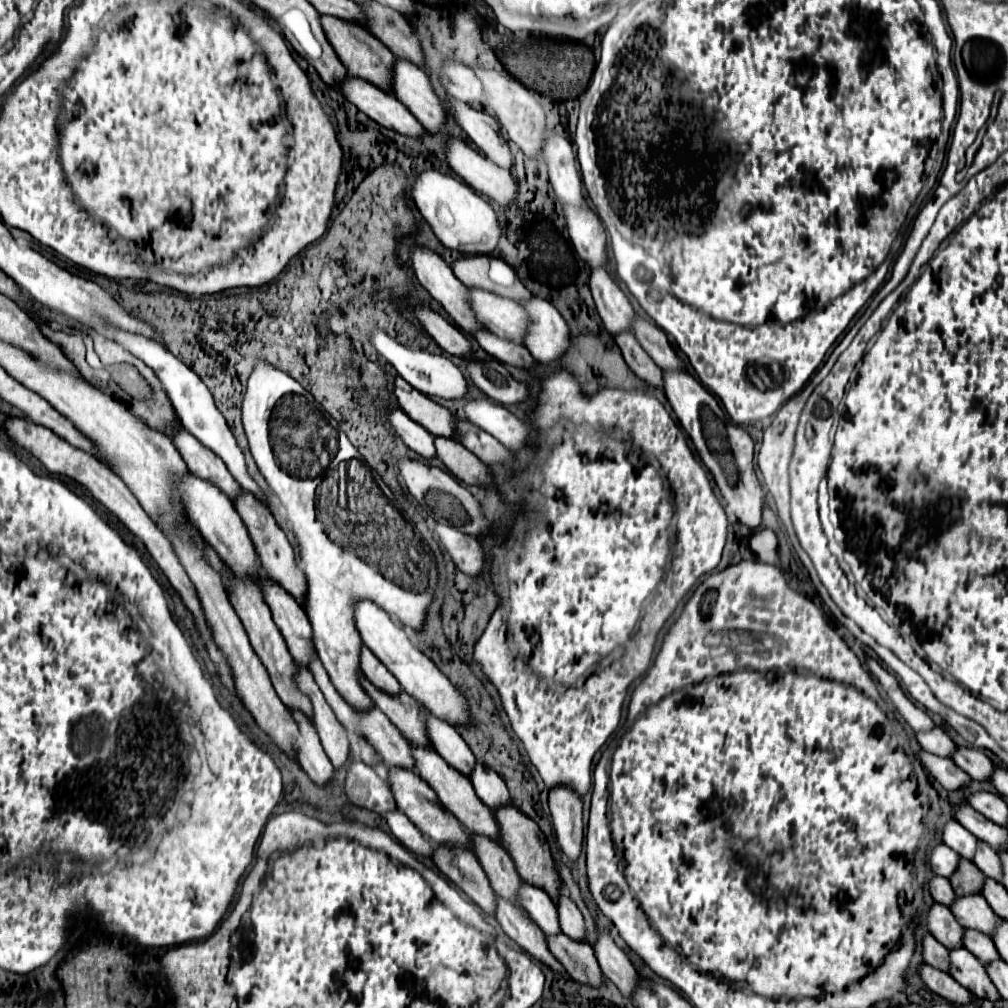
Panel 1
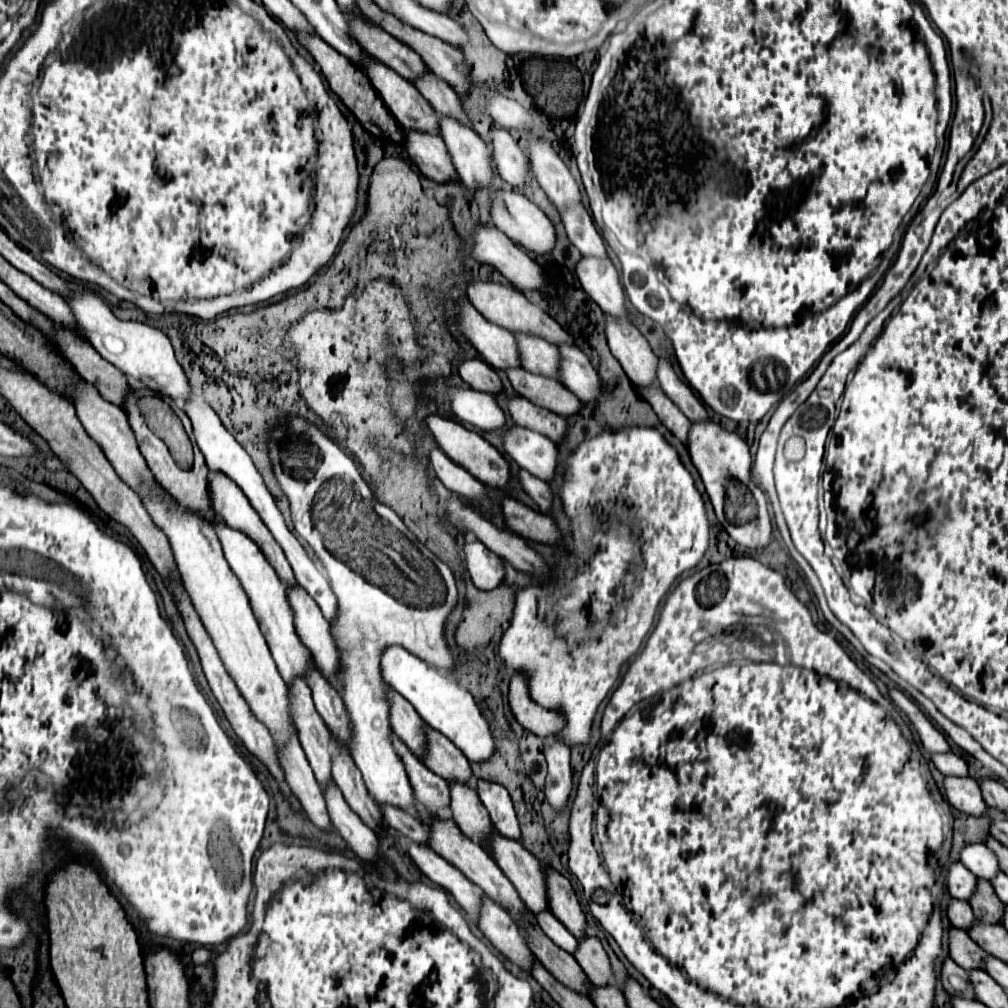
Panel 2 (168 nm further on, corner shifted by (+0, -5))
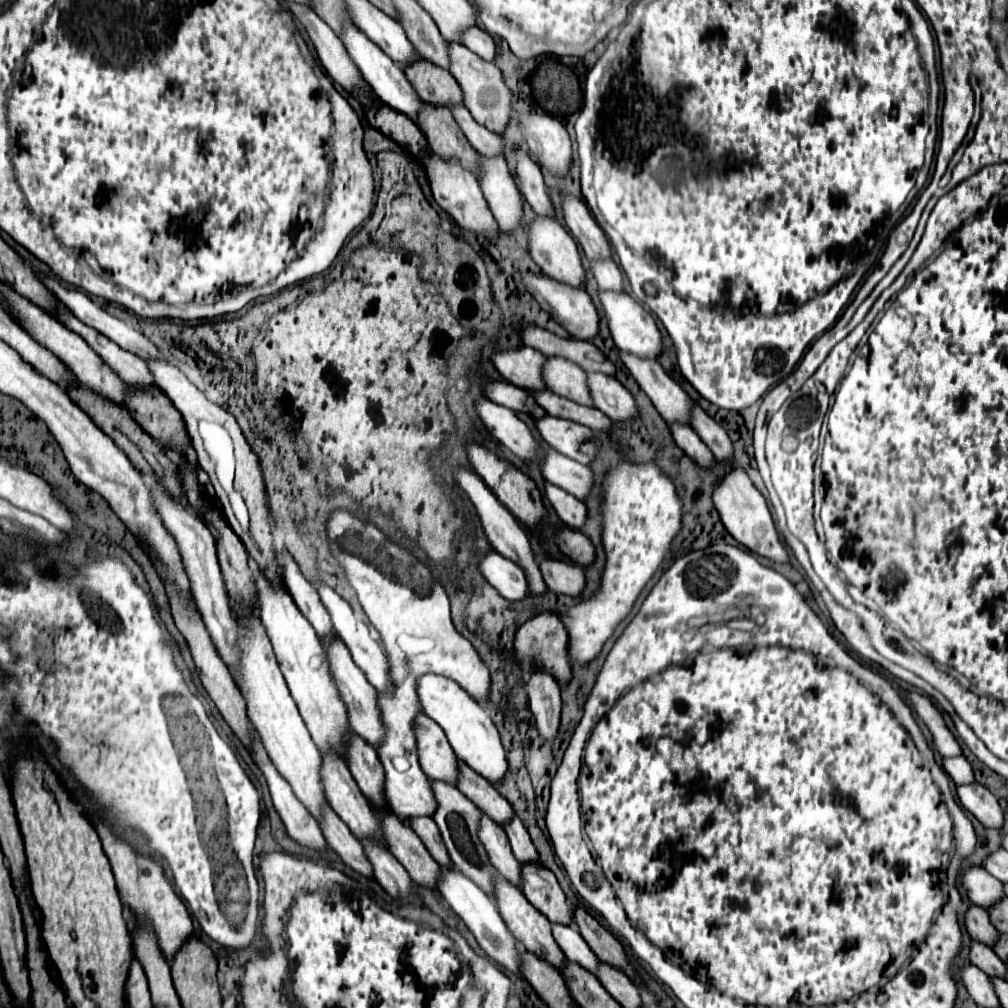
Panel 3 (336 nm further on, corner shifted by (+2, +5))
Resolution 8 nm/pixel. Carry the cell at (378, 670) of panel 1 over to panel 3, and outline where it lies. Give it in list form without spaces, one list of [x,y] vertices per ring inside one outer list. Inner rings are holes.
[[[419,714],[415,718],[417,754],[423,772],[429,778],[455,784],[457,778],[457,756],[451,750],[445,732],[429,716]]]

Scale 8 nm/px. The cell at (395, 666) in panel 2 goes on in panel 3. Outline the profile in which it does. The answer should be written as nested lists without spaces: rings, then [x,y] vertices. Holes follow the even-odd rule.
[[[425,674],[417,680],[417,696],[423,706],[423,712],[433,718],[449,738],[449,744],[459,760],[469,764],[475,772],[487,778],[491,784],[497,784],[507,772],[507,758],[505,750],[499,740],[499,732],[493,720],[485,714],[483,706],[475,702],[455,680],[439,676],[439,674]]]

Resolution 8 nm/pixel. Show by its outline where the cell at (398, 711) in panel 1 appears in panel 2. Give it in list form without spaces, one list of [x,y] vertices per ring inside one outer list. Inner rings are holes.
[[[427,730],[427,754],[425,754],[425,766],[433,770],[437,776],[445,778],[447,782],[467,782],[471,784],[473,772],[469,760],[437,730]]]

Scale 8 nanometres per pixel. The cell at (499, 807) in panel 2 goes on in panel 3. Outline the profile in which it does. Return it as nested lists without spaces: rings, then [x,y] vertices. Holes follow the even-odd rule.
[[[517,816],[509,818],[505,824],[503,824],[507,836],[509,836],[509,842],[511,842],[511,848],[513,848],[513,854],[519,862],[535,862],[539,860],[537,856],[537,850],[529,838],[529,832],[523,828],[521,820]]]

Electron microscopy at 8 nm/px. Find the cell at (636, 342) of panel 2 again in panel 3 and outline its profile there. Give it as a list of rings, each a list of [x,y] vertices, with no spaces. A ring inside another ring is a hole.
[[[619,350],[621,362],[629,368],[633,378],[637,380],[639,388],[651,398],[657,412],[667,422],[687,422],[689,424],[689,410],[691,402],[683,388],[663,370],[663,366],[657,360],[651,358],[639,358],[629,356],[631,352]]]

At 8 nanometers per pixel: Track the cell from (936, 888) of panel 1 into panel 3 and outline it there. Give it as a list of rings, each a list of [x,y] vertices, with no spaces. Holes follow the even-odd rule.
[[[971,904],[967,910],[965,910],[965,928],[969,932],[969,936],[973,940],[979,940],[983,944],[993,944],[999,936],[999,932],[993,928],[993,924],[989,922],[989,916],[987,916],[987,910],[985,908],[979,908],[977,904]]]

